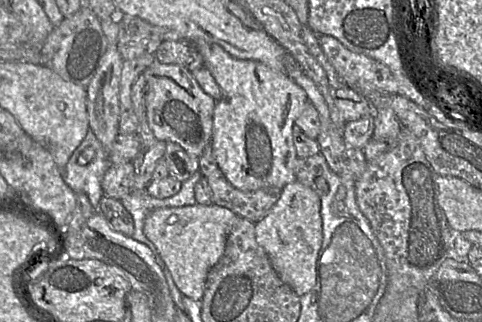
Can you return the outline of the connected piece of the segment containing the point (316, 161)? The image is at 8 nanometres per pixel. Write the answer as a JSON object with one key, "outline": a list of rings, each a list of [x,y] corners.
{"outline":[[[319,152],[310,157],[296,159],[295,164],[295,181],[313,189],[320,195],[321,209],[323,214],[323,193],[326,192],[326,179],[329,176],[330,169],[325,157]]]}

